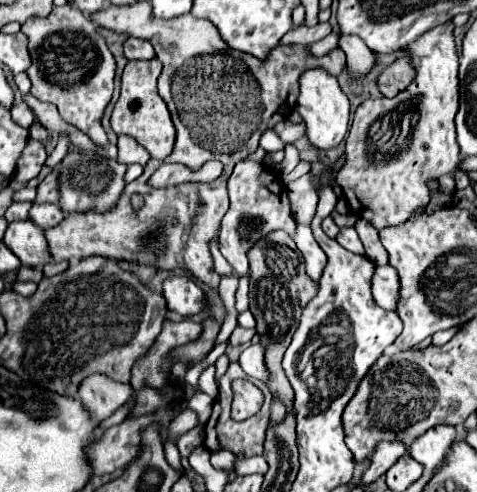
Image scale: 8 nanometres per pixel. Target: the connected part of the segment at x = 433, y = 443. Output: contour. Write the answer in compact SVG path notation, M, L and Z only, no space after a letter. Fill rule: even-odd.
M438 426L424 432L414 444L408 448L408 454L426 466L426 472L432 472L448 454L452 444L456 442L458 432L454 426Z

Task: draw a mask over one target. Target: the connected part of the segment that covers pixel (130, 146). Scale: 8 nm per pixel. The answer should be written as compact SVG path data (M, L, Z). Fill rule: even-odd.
M130 136L118 138L118 162L120 164L146 164L150 160L150 154Z

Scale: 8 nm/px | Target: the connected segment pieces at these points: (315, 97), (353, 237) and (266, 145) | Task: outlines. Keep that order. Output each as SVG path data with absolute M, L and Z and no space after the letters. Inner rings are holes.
M312 68L312 70L302 72L300 98L296 102L296 110L304 118L306 136L314 148L332 150L344 140L350 126L350 114L348 114L350 104L348 104L346 94L338 86L338 80L332 78L328 72L324 72L322 68Z
M346 228L346 232L340 232L338 234L338 244L344 246L346 250L354 252L354 254L364 254L364 246L362 246L354 228Z
M268 128L268 130L262 134L260 146L262 146L266 152L276 152L276 150L282 150L282 148L284 148L284 142L278 138L278 134L276 134L272 128Z

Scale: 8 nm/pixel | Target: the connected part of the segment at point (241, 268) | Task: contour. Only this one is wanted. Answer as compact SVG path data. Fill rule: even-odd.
M252 160L238 162L232 176L230 176L230 180L228 180L230 208L222 218L218 242L220 242L222 256L230 262L230 266L234 268L234 272L238 276L244 276L248 272L246 252L254 246L254 242L258 242L268 232L278 230L278 228L286 230L288 234L294 234L296 220L290 212L288 196L284 192L284 186L280 186L280 190L272 192L268 188L268 184L274 184L274 182L276 182L276 176L272 172L264 170L264 166L260 162L252 162Z

